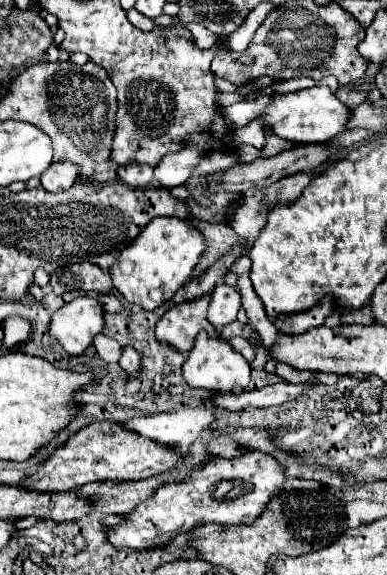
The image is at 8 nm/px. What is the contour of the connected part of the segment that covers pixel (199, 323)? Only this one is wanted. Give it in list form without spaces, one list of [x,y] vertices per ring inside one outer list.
[[[208,296],[198,298],[194,302],[174,304],[156,324],[156,340],[168,344],[174,350],[188,352],[194,344],[194,336],[200,330],[208,334],[216,334],[212,324],[206,320]]]

